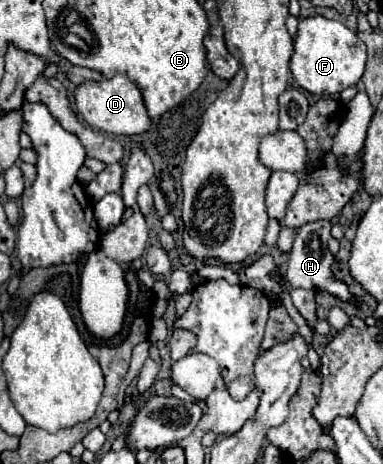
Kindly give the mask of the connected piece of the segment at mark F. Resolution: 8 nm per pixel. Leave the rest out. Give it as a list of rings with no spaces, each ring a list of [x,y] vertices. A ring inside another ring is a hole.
[[[311,16],[299,20],[297,36],[293,40],[291,74],[303,90],[319,98],[335,96],[343,88],[355,86],[363,78],[365,62],[367,62],[365,42],[359,40],[359,36],[353,30],[349,30],[343,22],[329,20],[323,16]]]

